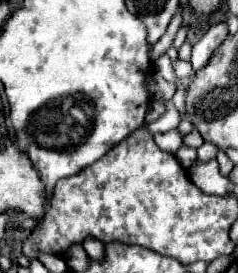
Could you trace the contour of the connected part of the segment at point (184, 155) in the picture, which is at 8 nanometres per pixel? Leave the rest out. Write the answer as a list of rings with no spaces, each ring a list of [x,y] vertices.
[[[182,145],[176,152],[175,156],[185,169],[189,169],[192,162],[197,159],[197,151],[196,149]]]

